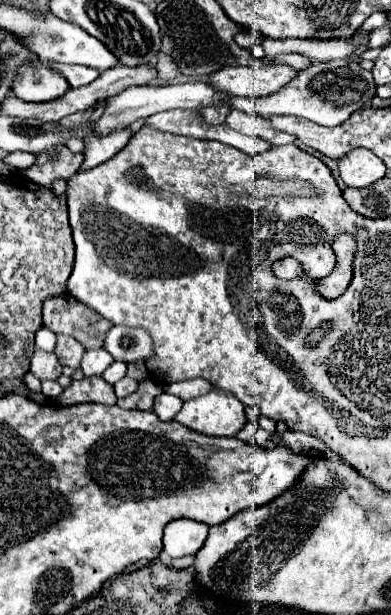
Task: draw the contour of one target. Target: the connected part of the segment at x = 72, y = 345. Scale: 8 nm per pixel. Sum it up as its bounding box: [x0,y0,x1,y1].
[55,334,83,368]

